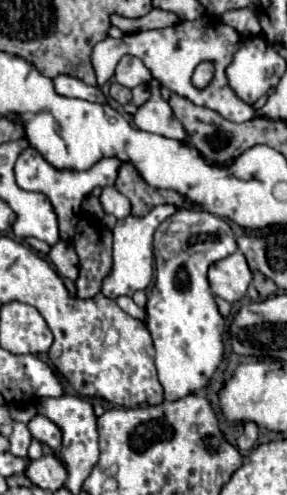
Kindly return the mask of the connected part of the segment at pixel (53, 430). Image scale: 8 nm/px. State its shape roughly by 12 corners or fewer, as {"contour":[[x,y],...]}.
{"contour":[[36,414],[28,422],[32,438],[60,450],[62,432],[46,416]]}

